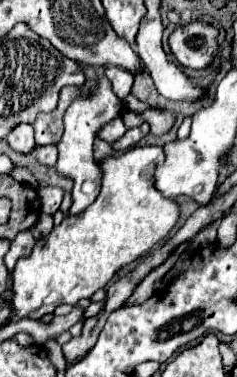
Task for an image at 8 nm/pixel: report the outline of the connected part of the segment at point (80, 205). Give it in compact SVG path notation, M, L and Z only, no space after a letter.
M100 75L92 87L80 89L80 97L74 99L74 103L68 107L68 111L64 115L64 135L58 143L60 155L58 155L56 169L58 169L58 173L68 175L74 181L74 189L72 189L74 203L72 203L70 215L82 213L90 203L96 201L96 195L100 193L100 169L92 159L92 143L96 139L96 131L104 123L118 117L120 113L122 113L122 101L112 93L108 77Z

